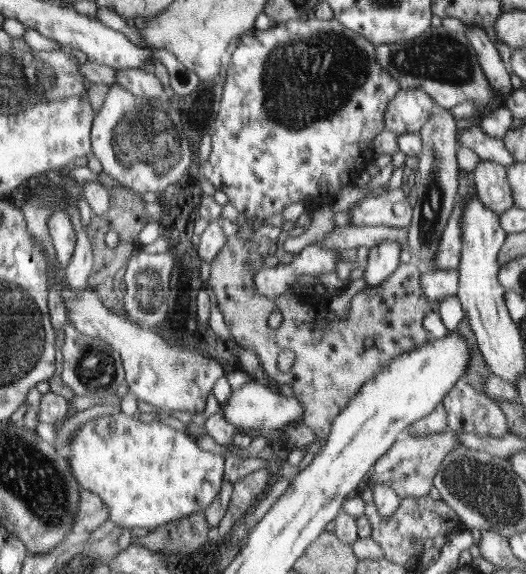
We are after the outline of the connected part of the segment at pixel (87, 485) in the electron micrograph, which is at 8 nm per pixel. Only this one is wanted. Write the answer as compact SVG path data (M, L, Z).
M115 409L87 421L76 431L69 442L71 452L67 457L73 477L83 489L97 493L103 499L103 503L109 507L109 519L116 526L156 528L197 510L205 511L218 492L222 491L226 456L207 451L203 453L189 439L189 435L169 425L157 421L143 423L137 415L126 416Z

